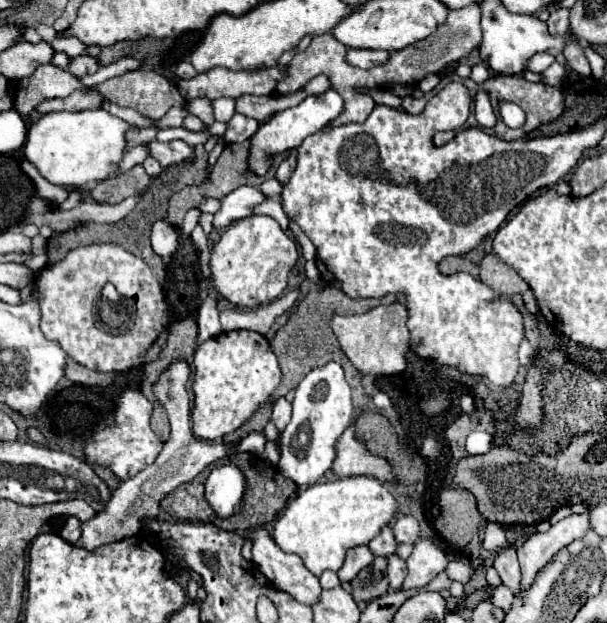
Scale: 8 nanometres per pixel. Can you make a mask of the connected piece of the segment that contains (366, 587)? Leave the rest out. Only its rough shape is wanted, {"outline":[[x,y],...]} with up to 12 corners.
{"outline":[[376,558],[352,582],[352,598],[370,602],[388,590],[386,558]]}

